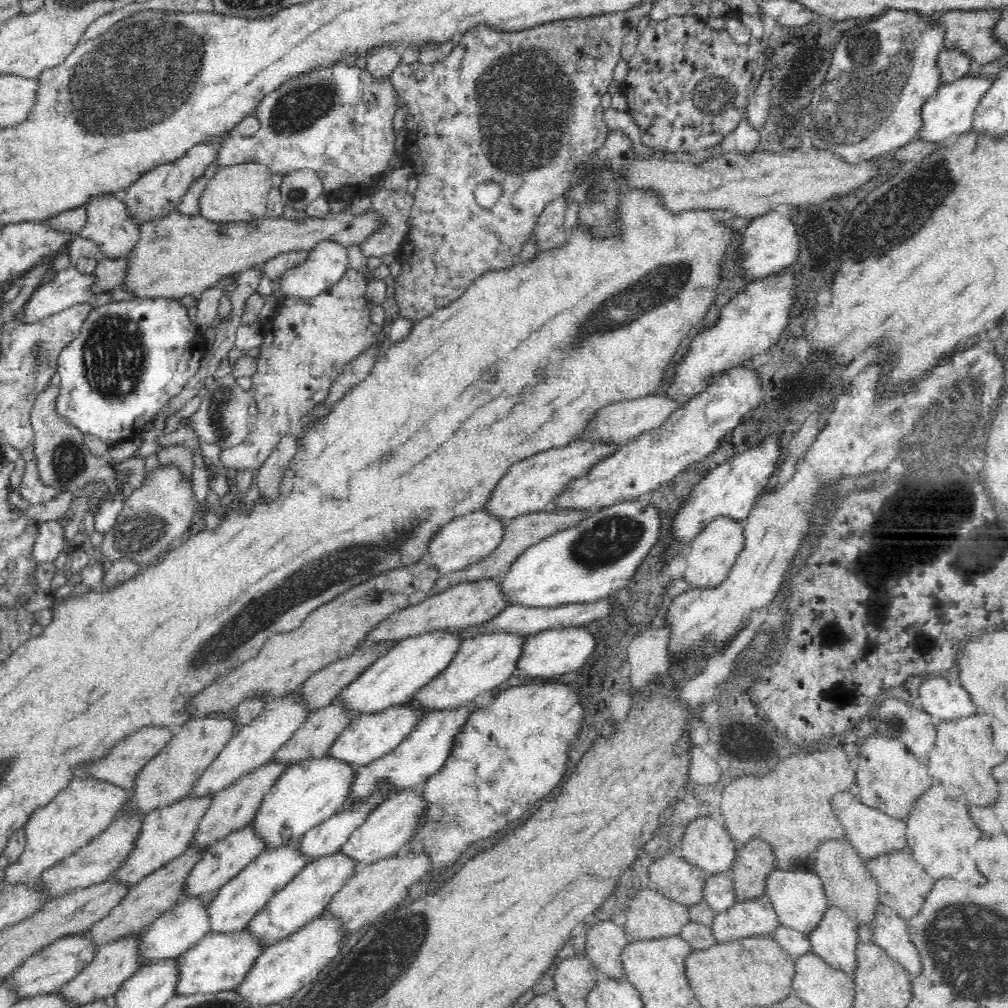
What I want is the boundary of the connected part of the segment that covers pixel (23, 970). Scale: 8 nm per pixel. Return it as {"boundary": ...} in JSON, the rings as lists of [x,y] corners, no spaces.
{"boundary":[[[86,933],[66,936],[26,959],[17,970],[8,973],[8,976],[2,982],[4,982],[4,985],[8,985],[10,991],[14,992],[14,997],[18,1001],[48,995],[50,992],[56,992],[78,976],[84,970],[85,965],[93,959],[92,955],[95,952],[96,946],[93,946],[89,941]]]}

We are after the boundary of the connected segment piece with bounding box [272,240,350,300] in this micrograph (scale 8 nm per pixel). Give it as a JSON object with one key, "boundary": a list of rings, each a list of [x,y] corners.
{"boundary":[[[326,240],[326,242],[321,242],[316,248],[310,250],[308,260],[294,268],[285,270],[272,282],[272,285],[273,288],[278,290],[281,299],[313,299],[321,296],[329,287],[336,284],[349,268],[348,249],[345,246]]]}

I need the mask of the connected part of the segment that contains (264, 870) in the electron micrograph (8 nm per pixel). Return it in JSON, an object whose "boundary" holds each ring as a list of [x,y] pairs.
{"boundary":[[[296,845],[270,851],[264,850],[232,880],[219,888],[218,892],[205,904],[209,932],[228,934],[245,930],[252,917],[267,903],[267,900],[284,888],[306,864],[307,860],[297,852]]]}

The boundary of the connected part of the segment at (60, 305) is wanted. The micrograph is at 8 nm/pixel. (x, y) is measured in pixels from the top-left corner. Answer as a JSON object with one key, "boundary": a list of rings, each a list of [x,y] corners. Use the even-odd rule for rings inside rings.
{"boundary":[[[76,267],[55,271],[49,281],[44,281],[35,288],[19,314],[23,324],[34,324],[74,304],[92,303],[96,296],[90,293],[93,275],[81,273]]]}

